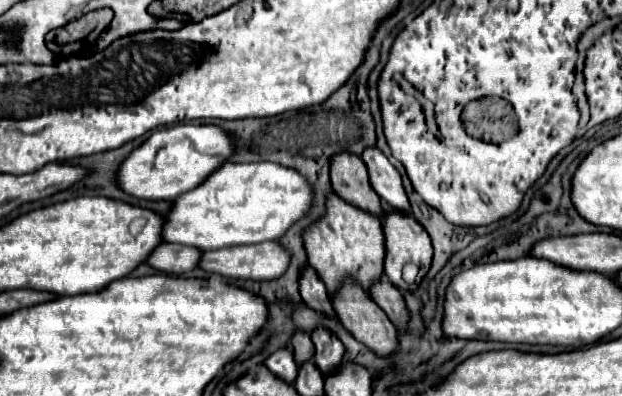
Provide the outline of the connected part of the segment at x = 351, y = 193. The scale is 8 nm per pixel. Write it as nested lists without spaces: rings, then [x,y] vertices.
[[[341,151],[339,157],[331,157],[331,187],[345,201],[383,217],[383,205],[379,195],[371,189],[367,167],[353,153]]]

